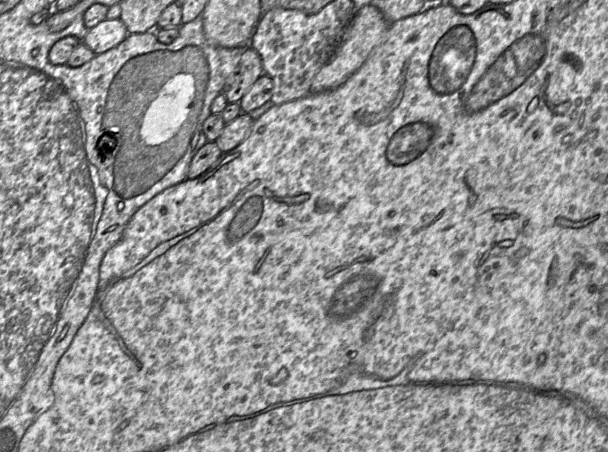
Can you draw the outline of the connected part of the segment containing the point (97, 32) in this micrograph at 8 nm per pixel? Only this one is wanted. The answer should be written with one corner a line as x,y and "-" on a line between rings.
119,18
105,19
88,30
82,43
97,55
120,44
128,34
125,24

